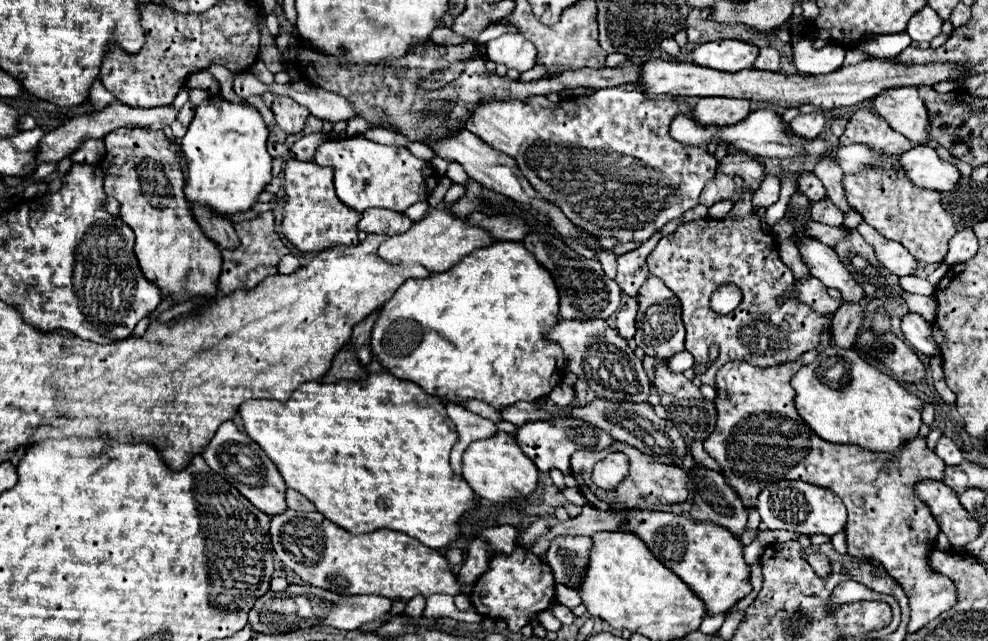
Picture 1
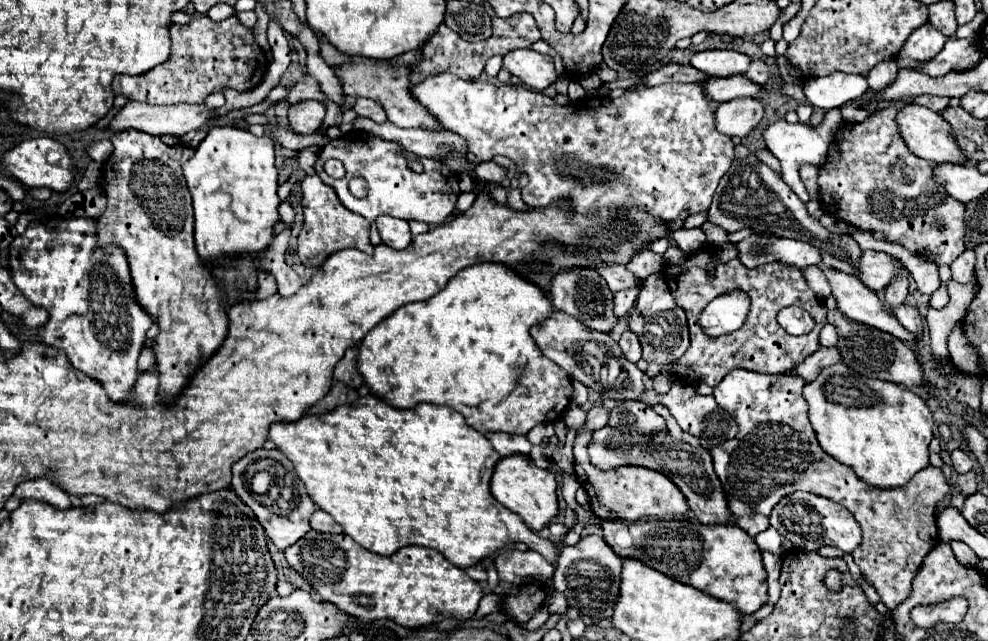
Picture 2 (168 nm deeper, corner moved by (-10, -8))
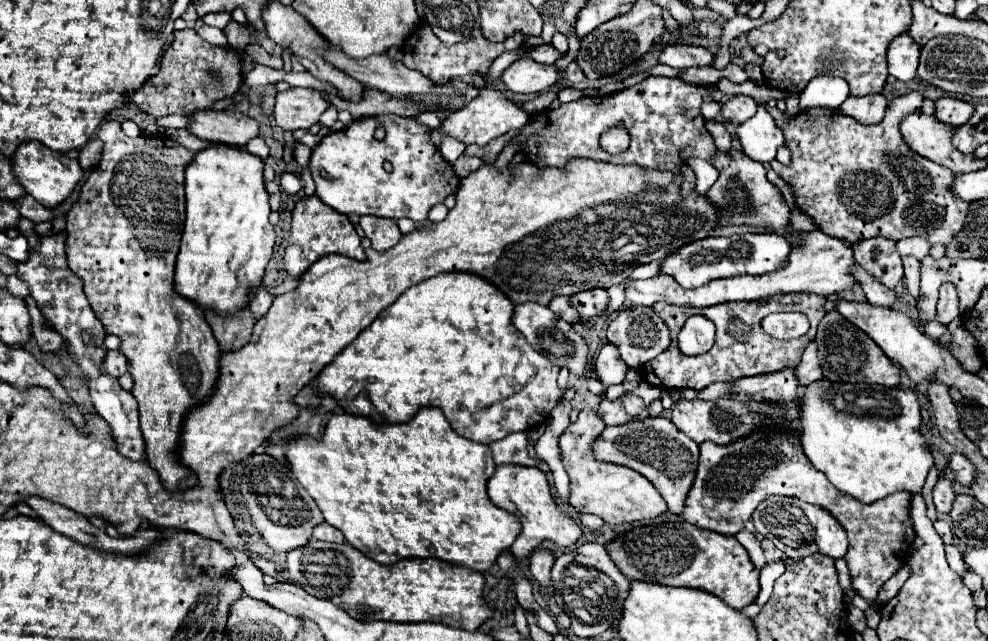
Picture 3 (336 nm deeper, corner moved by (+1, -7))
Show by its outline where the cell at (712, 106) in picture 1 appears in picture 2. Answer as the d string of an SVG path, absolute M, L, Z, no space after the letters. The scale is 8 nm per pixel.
M739 98L723 102L715 110L717 130L727 136L745 138L763 118L763 106L757 98Z

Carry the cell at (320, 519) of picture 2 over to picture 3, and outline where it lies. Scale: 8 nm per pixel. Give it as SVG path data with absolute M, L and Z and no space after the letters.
M320 523L320 527L316 527L316 531L314 531L314 537L320 539L320 541L344 543L344 535L338 529L334 529L332 525L328 525L328 523Z

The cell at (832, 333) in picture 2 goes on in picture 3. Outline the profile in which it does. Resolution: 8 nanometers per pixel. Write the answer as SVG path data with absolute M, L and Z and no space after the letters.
M814 341L806 347L806 351L804 351L804 355L802 355L802 361L800 361L798 367L794 369L794 375L798 377L798 383L800 383L802 387L822 379L822 367L820 367L820 361L818 361L818 357L816 357L816 343L814 343Z

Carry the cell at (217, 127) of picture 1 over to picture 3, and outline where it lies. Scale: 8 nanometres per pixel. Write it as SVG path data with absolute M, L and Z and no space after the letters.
M224 143L198 151L194 161L186 167L186 223L176 259L174 289L178 295L190 299L202 309L216 311L218 315L234 315L250 305L252 293L260 287L264 267L272 257L274 227L268 221L270 205L262 169L264 161L260 157Z

